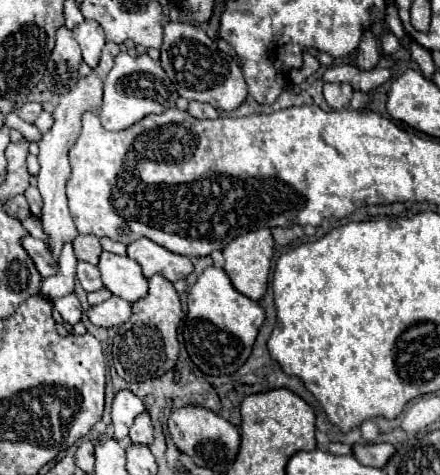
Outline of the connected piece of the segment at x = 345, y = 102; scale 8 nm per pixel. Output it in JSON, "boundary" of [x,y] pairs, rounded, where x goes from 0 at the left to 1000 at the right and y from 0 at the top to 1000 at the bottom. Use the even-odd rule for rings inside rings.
{"boundary":[[[736,175],[736,208],[755,229],[791,225],[800,208],[800,183],[791,175]]]}

